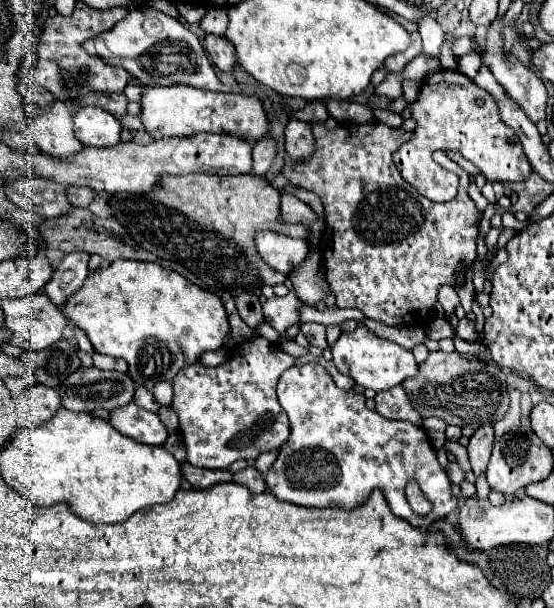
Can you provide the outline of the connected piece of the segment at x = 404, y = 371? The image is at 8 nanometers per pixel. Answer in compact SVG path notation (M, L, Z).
M358 325L350 333L342 333L338 341L330 347L332 361L338 367L340 373L350 375L358 385L374 389L374 391L386 391L394 385L400 385L402 381L414 377L418 373L418 363L414 361L412 351L404 349L402 345L382 339L376 333L368 331L364 325Z

